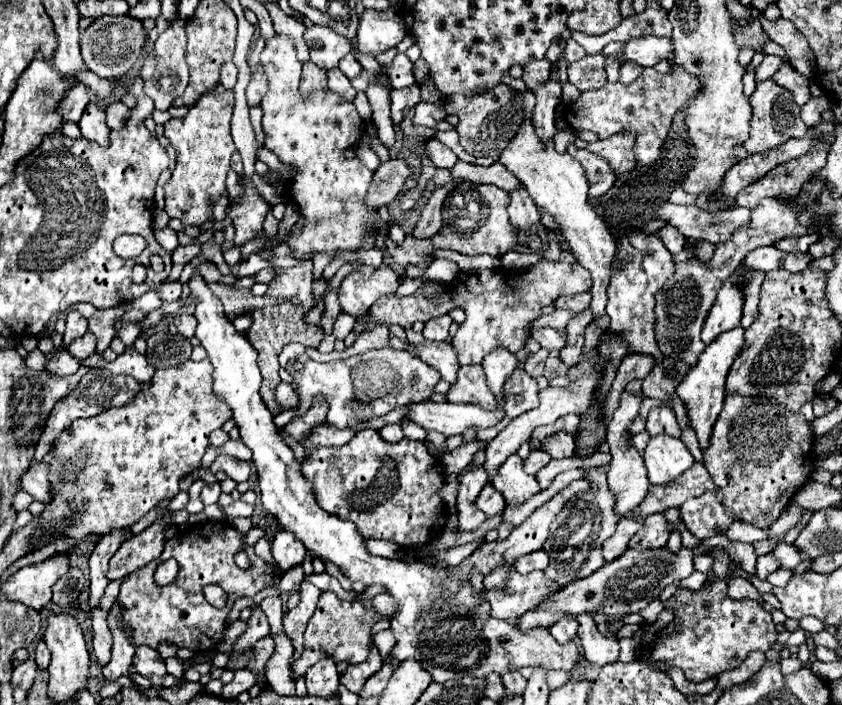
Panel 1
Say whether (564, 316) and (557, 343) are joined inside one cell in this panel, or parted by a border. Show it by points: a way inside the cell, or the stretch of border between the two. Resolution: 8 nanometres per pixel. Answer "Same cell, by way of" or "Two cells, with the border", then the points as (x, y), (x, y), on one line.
Two cells, with the border (531, 332), (539, 328), (549, 327), (553, 330), (557, 330), (557, 332), (566, 335)

